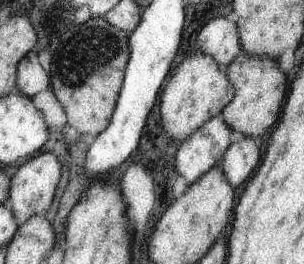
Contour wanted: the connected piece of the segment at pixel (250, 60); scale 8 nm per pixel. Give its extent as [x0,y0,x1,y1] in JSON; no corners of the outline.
[221,53,286,137]

